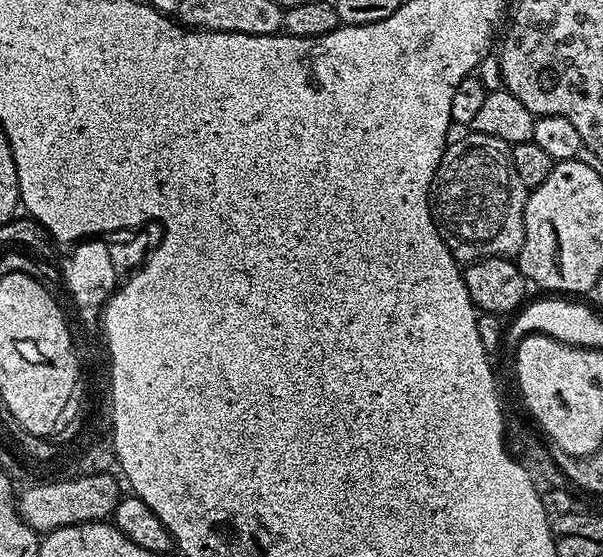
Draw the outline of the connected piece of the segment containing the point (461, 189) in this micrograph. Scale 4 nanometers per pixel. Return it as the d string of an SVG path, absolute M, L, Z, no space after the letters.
M468 131L465 137L451 142L438 163L438 171L432 180L430 200L432 218L457 263L481 261L487 257L515 258L524 242L524 212L530 190L518 179L514 171L514 159L508 142L494 135L482 135Z

